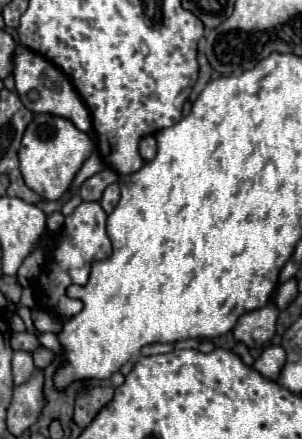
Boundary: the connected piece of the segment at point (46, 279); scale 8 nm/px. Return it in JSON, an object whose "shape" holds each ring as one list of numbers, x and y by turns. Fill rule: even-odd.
{"shape":[[81,202,73,210,73,214,69,214,65,218,67,228,63,228,63,234,57,240,57,246,53,252,53,262,39,278,39,282,37,282,39,286,35,286,39,304,43,308,47,308,51,314,73,316,83,308,83,304,79,300,71,300,65,296,65,288,69,284,85,284,89,278,91,262,103,260,111,254,111,242,105,234,105,220,107,220,107,214,99,206,99,202]]}

